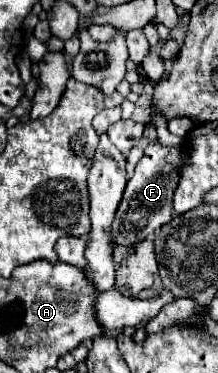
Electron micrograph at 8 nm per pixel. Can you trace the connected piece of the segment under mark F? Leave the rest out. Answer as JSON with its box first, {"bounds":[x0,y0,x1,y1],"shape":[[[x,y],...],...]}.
{"bounds":[111,139,185,247],"shape":[[[157,139],[145,147],[145,155],[143,155],[143,159],[137,163],[137,167],[135,167],[135,171],[133,171],[133,177],[129,179],[129,183],[127,183],[127,187],[125,187],[123,199],[121,199],[121,203],[119,203],[119,209],[117,209],[117,213],[115,213],[115,221],[111,223],[111,243],[113,243],[113,245],[133,247],[135,243],[139,243],[139,241],[147,239],[151,233],[155,233],[155,229],[159,229],[159,227],[163,227],[167,221],[171,221],[171,211],[173,211],[173,193],[175,193],[175,185],[179,185],[179,157],[183,157],[183,147],[185,147],[185,143],[175,145],[175,147],[165,147],[165,145],[161,145]]]}

